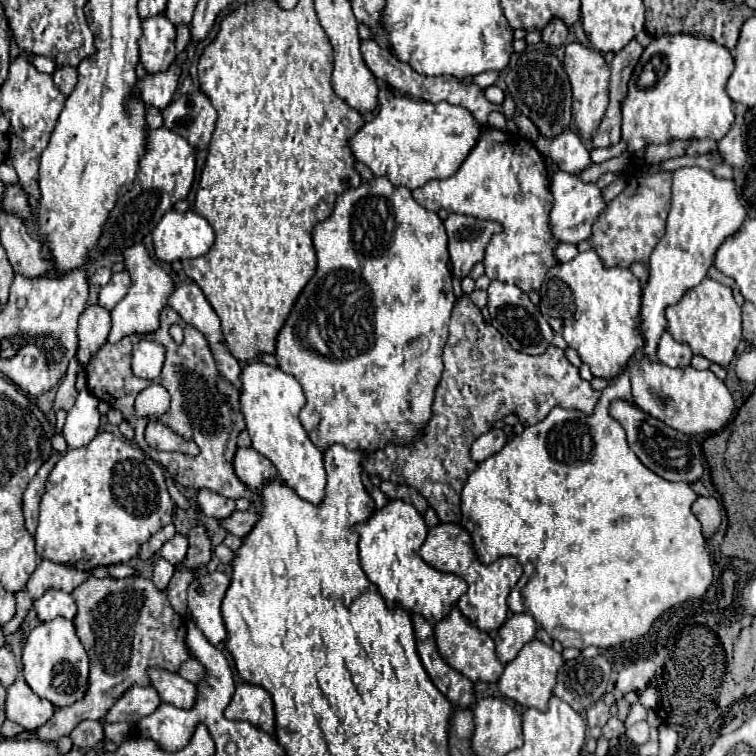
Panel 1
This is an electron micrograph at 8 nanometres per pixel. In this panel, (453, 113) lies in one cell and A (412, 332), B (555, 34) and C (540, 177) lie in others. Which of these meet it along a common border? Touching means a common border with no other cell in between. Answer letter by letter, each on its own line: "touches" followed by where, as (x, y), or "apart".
A: touches (392, 184)
B: apart
C: touches (457, 169)

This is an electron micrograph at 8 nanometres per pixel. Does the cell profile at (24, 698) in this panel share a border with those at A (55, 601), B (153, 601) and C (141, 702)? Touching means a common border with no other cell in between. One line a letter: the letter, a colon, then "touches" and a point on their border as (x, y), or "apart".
A: apart
B: touches (46, 722)
C: apart

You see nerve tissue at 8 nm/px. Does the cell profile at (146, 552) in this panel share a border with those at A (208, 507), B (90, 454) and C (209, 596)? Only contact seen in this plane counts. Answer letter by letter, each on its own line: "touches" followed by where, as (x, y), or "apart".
A: apart
B: touches (151, 535)
C: apart

